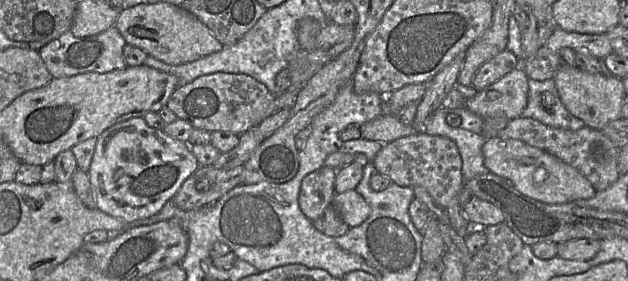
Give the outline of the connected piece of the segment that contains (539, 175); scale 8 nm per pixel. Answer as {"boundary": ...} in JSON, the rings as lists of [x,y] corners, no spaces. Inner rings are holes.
{"boundary":[[[488,137],[483,145],[484,165],[508,179],[522,194],[548,204],[564,204],[590,199],[597,191],[577,169],[548,152],[517,139]]]}

